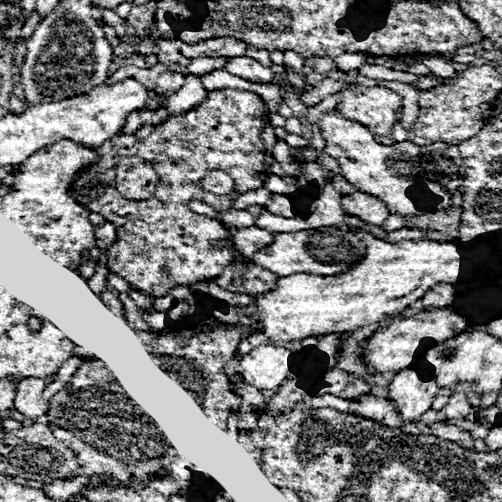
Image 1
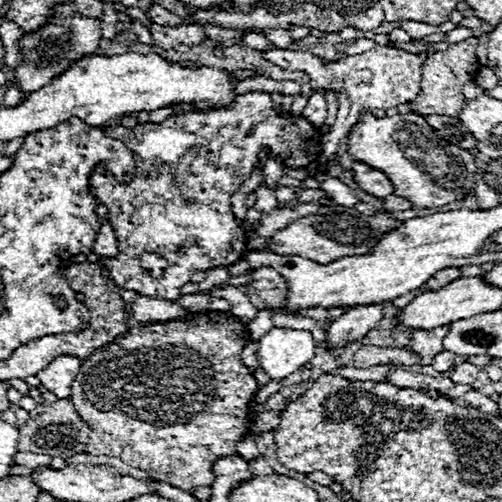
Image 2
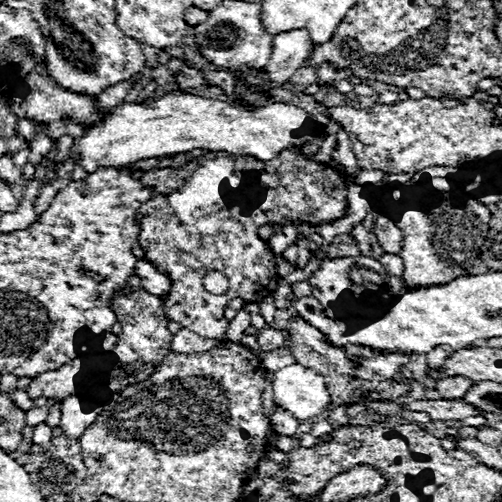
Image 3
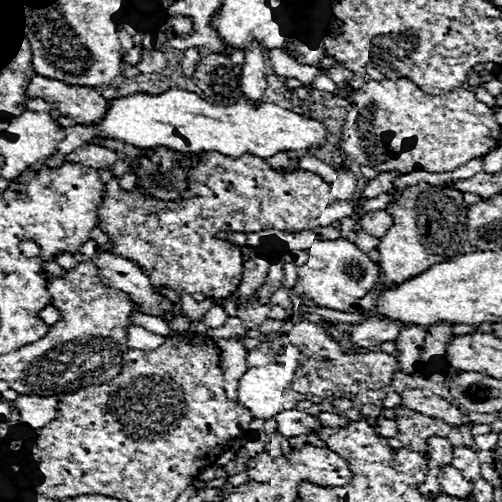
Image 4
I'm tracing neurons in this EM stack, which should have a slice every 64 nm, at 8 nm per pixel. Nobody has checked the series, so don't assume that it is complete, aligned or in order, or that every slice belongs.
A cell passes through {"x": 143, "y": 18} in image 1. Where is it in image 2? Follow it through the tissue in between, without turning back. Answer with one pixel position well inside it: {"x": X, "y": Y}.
{"x": 159, "y": 15}

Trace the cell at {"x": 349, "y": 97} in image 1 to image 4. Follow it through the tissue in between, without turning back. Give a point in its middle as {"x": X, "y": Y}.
{"x": 389, "y": 125}

